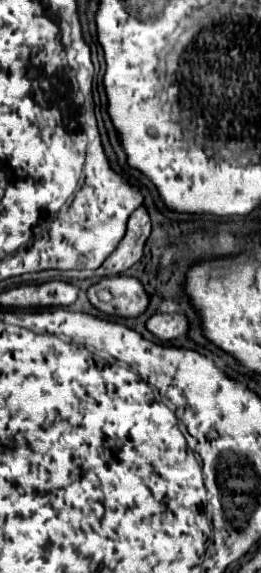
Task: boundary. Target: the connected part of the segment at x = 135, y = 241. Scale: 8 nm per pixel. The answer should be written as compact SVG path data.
M140 206L128 218L128 228L116 250L104 260L100 268L94 270L92 276L114 276L132 268L144 254L144 244L150 236L150 218L146 210Z

